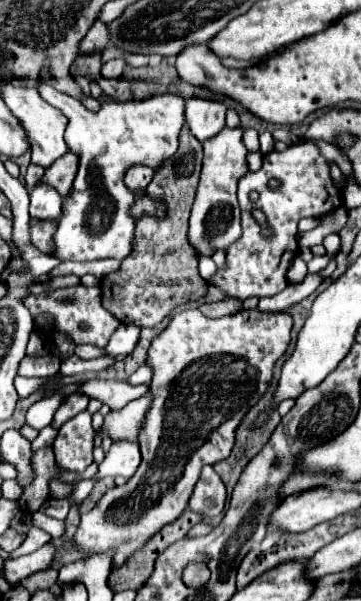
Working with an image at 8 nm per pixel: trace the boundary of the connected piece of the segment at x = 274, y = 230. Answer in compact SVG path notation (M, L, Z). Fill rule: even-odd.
M297 143L297 145L291 145L287 147L285 151L271 151L263 157L263 167L259 171L247 171L247 175L243 175L239 179L239 189L237 189L237 197L239 197L239 207L241 207L241 227L243 227L243 233L241 237L231 245L227 247L225 251L225 267L223 269L217 269L217 273L213 277L207 279L209 285L215 285L219 287L221 291L225 291L227 297L237 297L237 299L247 299L247 297L271 297L279 291L283 291L287 287L287 269L289 265L293 263L293 259L297 257L297 223L301 217L321 217L321 215L327 215L331 211L335 211L339 205L341 205L341 193L339 189L333 187L333 181L331 181L331 175L329 175L329 165L325 161L325 157L319 153L319 149L313 145L313 143ZM275 179L279 181L279 187L277 189L271 189L269 187L269 181ZM257 189L261 193L259 201L253 203L249 199L249 191ZM253 209L261 209L265 213L265 219L267 219L267 227L271 229L271 235L265 237L263 235L263 229L261 225L255 221L255 217L251 215Z

